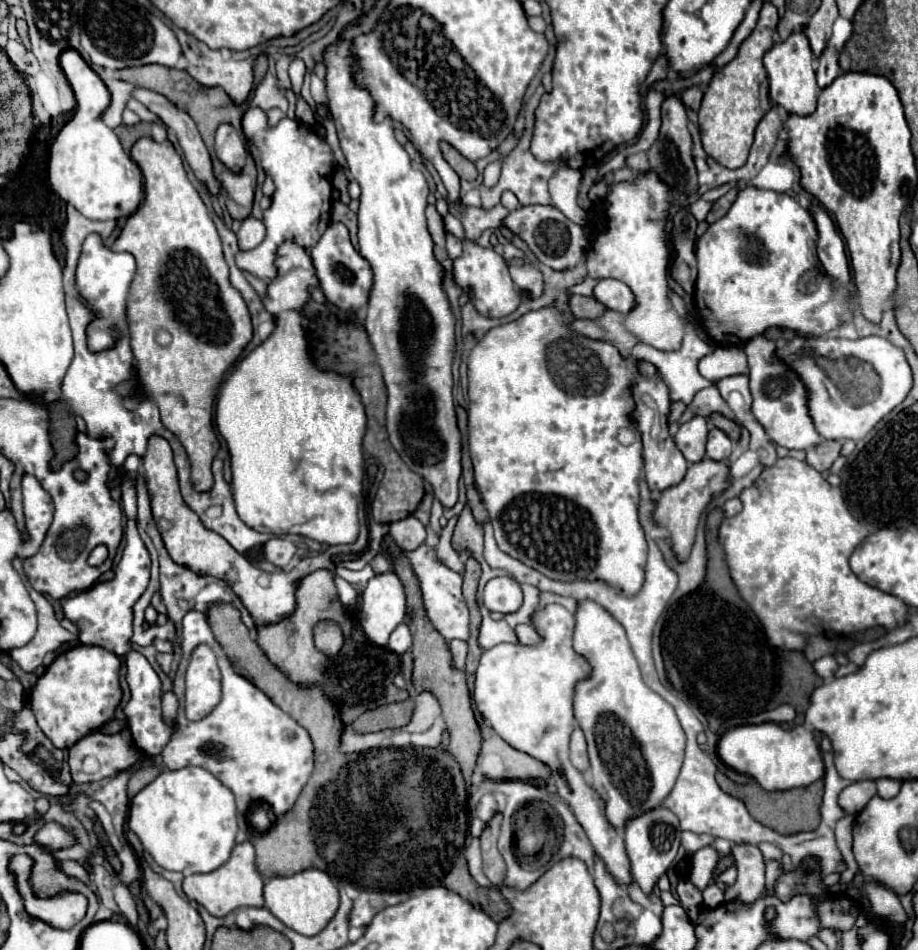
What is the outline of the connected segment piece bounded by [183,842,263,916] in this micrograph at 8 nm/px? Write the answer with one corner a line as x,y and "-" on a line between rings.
251,842
235,844
231,858
207,874
191,874
183,880
183,892
189,900
199,902
213,916
225,916
241,906
263,906
263,878
255,870
255,848

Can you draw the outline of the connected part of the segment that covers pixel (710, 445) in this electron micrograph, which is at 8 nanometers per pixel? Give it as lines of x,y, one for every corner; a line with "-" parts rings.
711,428
709,442
707,442
707,456
711,460
717,460
717,462
729,460
729,456
731,456
731,440
723,430

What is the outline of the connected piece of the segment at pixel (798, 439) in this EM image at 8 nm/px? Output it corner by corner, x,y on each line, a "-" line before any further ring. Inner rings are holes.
755,336
743,344
743,350
749,360
749,388
753,396
751,412
757,422
779,446
785,446
789,450
807,450
809,446
817,446
817,442
821,442
821,436
815,430
813,418
809,416
809,398
805,384
801,382
801,376
779,358
777,342
765,336

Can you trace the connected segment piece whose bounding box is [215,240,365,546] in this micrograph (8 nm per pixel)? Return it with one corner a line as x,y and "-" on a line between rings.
285,240
279,248
277,248
277,260
275,260
275,268
277,268
277,276
269,282
267,286
267,296
263,298
263,304
267,308
267,312
275,318
275,330
271,332
271,336
259,344
251,354
247,354
237,366
235,370
227,376
225,384
221,386
219,392
219,400
217,400
217,412
215,412
215,422
217,422
217,430
221,430
221,436
227,442
229,448
229,456
231,456
231,472
233,472
233,500
237,506
237,514
239,518
253,530
257,532
269,532
269,534
301,534
307,538
313,538
317,542
335,546
335,544
349,544
357,538
359,534
359,522
357,522
357,508
363,500
363,434
365,434
365,408
361,404
361,398
357,394
357,390
353,390
353,382
349,382
349,378
341,378
341,374
329,374
329,370
317,370
317,366
313,366
313,358
309,358
309,342
305,342
305,326
301,324
305,320
303,316
303,308
309,304
311,300
311,286
319,286
317,282
317,274
313,270
313,262
309,258
309,252
297,244
295,240

